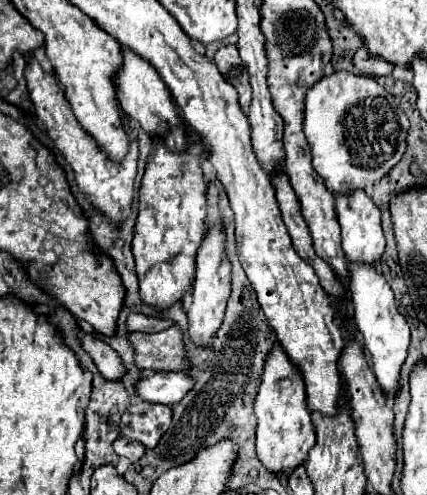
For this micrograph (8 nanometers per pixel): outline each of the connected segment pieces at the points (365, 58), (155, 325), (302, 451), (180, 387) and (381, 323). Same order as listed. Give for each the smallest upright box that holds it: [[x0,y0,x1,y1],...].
[[353,46,393,76],[127,314,173,332],[255,344,315,474],[137,372,193,404],[349,262,409,394]]

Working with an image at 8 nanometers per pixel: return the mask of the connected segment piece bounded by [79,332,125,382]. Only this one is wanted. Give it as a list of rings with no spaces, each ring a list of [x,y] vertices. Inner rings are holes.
[[[79,332],[81,342],[85,344],[85,350],[89,352],[89,356],[93,358],[93,362],[97,364],[99,372],[107,378],[107,380],[123,380],[125,376],[125,366],[119,358],[119,354],[105,342],[101,342],[99,338],[95,338],[93,334],[83,334]]]

